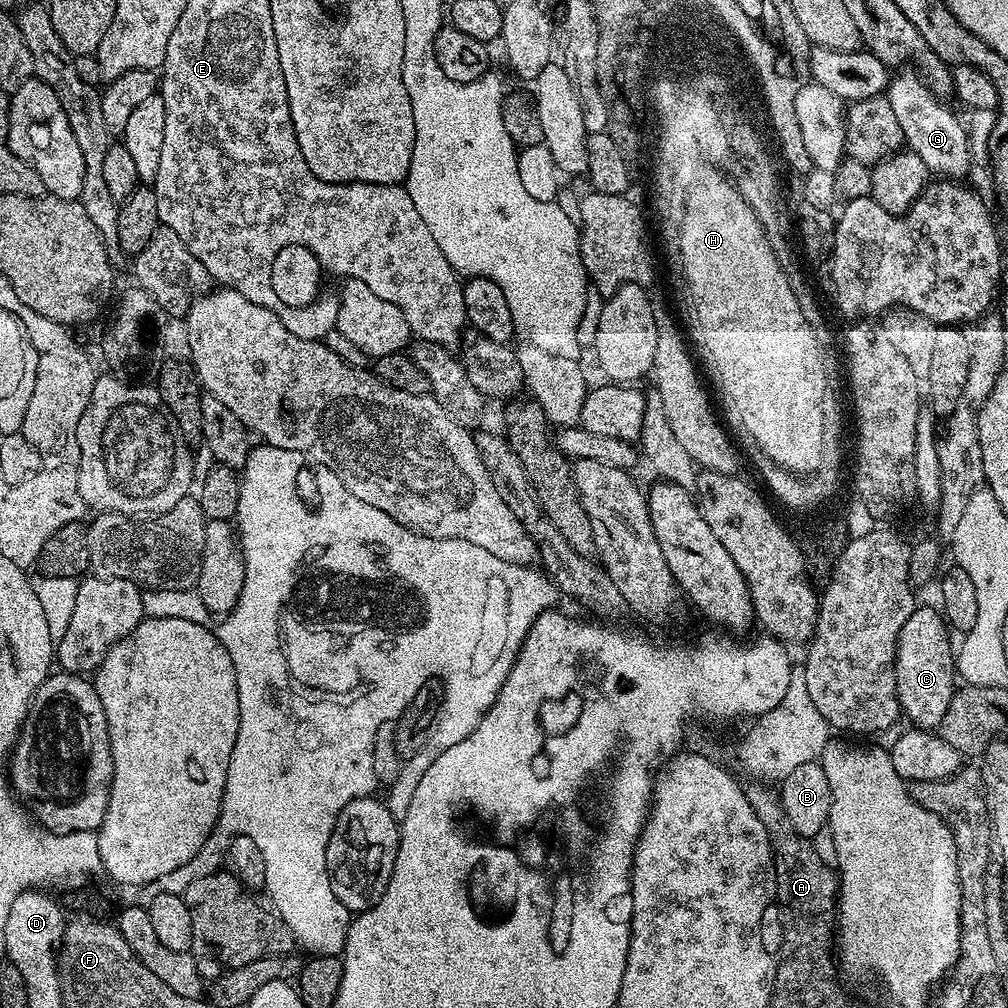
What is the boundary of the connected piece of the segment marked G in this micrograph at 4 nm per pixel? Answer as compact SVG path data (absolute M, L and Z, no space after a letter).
M911 71L900 72L897 76L895 73L886 89L894 118L898 118L898 126L902 126L904 143L910 151L918 154L918 158L922 158L922 162L926 162L929 173L963 181L972 164L972 156L968 153L968 132L960 125L959 118L944 105L947 103L931 92L919 71Z

